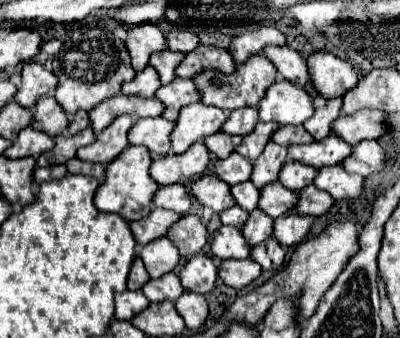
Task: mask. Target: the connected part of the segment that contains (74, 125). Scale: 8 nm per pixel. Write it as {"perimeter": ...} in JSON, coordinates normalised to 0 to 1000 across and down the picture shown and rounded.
{"perimeter":[[[193,331],[188,343],[178,343],[168,391],[173,391],[173,396],[193,396],[193,391],[203,391],[203,385],[218,379],[218,373],[223,373],[223,343],[218,343],[218,331]]]}

